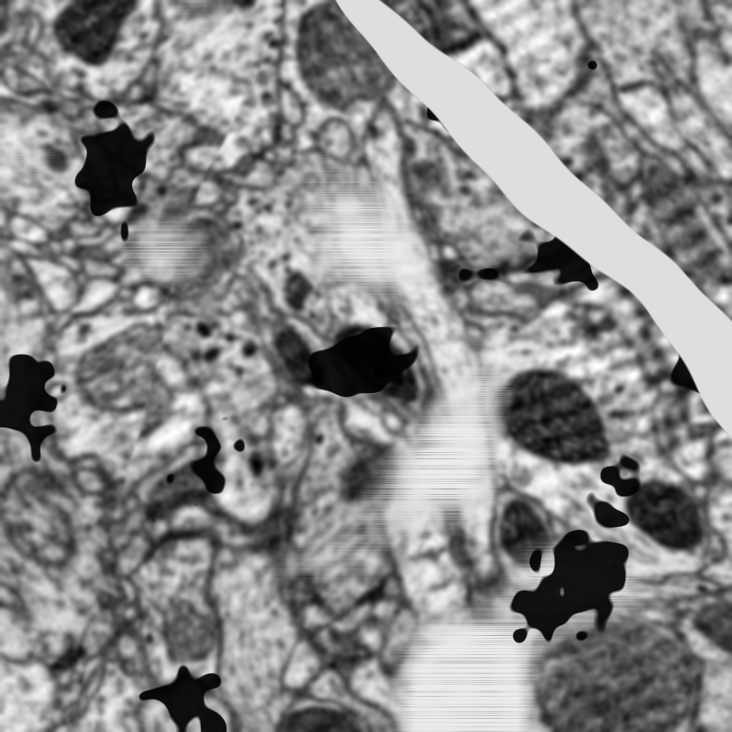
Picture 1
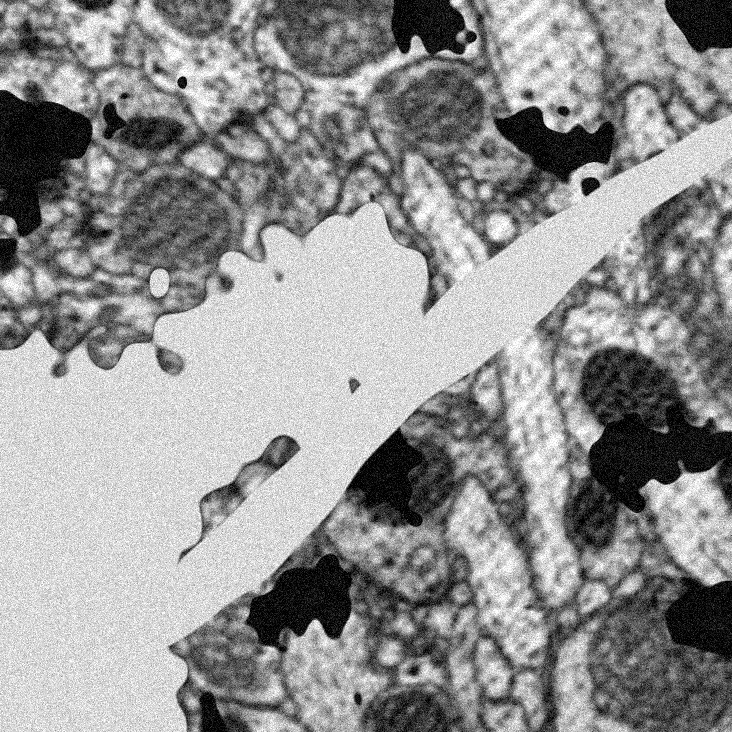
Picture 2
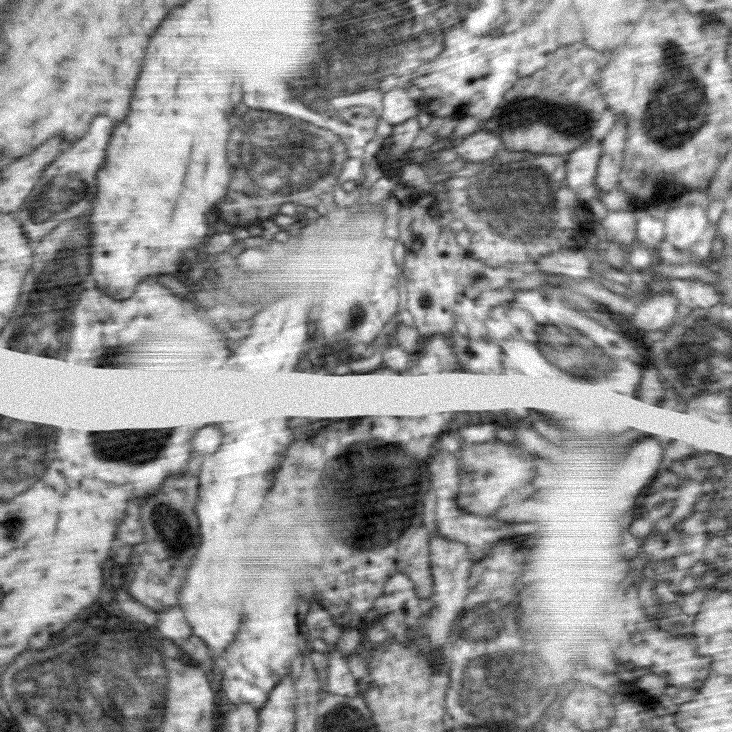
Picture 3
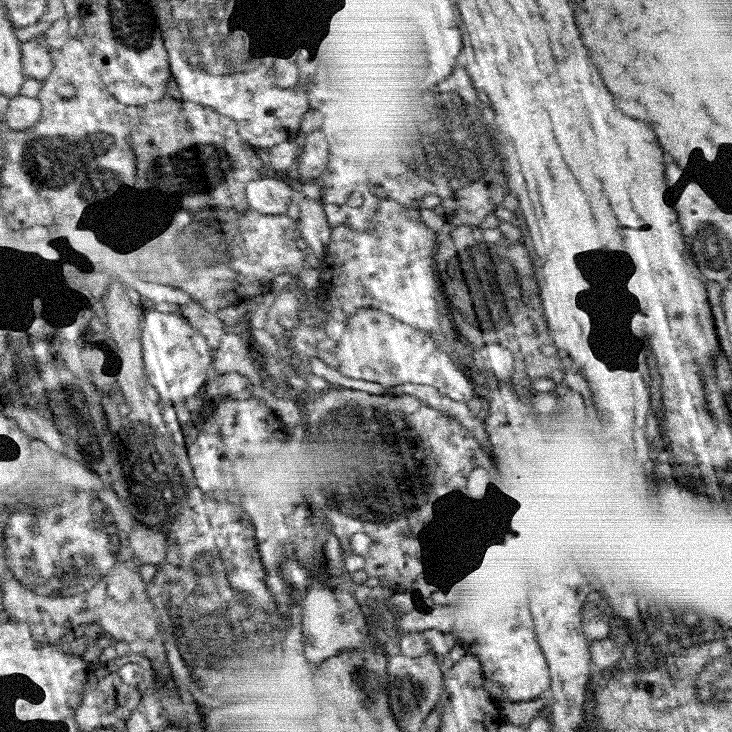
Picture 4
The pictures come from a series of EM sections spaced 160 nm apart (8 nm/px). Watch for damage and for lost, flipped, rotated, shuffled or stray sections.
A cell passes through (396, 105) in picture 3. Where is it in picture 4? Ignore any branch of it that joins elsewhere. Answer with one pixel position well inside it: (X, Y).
(313, 157)

